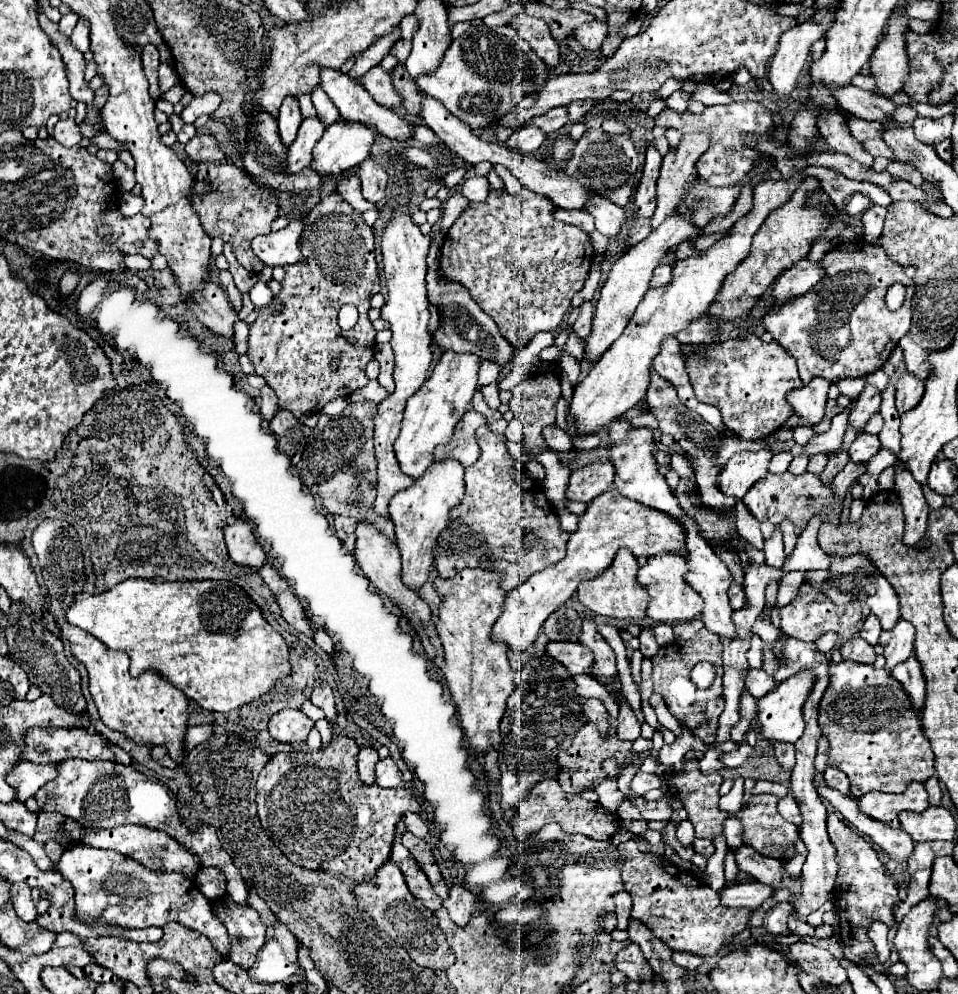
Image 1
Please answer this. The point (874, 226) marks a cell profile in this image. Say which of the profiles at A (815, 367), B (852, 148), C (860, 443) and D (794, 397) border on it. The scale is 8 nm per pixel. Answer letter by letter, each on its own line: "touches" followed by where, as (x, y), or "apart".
A: touches (869, 243)
B: apart
C: apart
D: apart

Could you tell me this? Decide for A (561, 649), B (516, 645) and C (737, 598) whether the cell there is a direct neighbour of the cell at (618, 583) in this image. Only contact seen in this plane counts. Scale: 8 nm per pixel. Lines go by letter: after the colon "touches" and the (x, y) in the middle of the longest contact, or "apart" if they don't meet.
A: apart
B: touches (608, 566)
C: apart

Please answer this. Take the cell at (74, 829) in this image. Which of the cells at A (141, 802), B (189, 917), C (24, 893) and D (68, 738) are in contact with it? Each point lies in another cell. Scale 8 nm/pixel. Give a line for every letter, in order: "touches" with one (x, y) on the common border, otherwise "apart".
A: touches (64, 815)
B: touches (73, 847)
C: apart
D: apart

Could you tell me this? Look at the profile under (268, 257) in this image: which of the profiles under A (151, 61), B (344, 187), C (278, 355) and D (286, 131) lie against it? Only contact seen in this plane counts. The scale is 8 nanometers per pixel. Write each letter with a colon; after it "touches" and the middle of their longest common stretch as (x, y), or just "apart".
A: apart
B: apart
C: touches (298, 246)
D: apart

